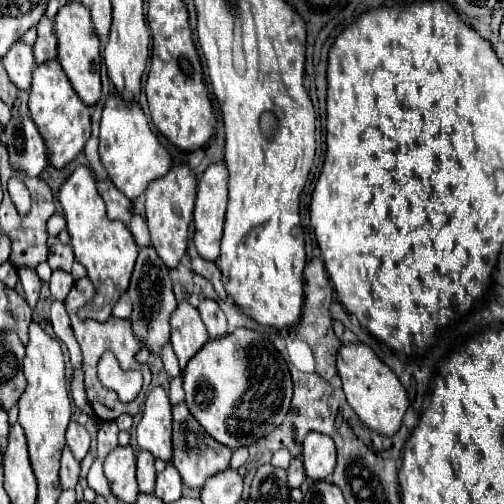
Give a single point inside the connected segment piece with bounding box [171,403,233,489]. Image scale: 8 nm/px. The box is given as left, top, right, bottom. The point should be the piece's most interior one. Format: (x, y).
(197, 456)

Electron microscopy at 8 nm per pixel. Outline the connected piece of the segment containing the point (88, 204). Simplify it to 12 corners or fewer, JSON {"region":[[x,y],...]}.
{"region":[[95,175],[59,187],[75,259],[97,289],[79,318],[105,321],[139,247],[107,217]]}

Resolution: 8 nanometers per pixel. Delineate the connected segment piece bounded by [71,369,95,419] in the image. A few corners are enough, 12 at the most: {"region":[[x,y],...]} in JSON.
{"region":[[73,369],[71,395],[75,405],[91,419],[95,411],[83,387],[83,371]]}

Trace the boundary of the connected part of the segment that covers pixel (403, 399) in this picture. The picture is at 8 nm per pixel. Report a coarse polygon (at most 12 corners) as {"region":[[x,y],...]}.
{"region":[[365,343],[341,345],[337,373],[369,429],[393,435],[409,407]]}

